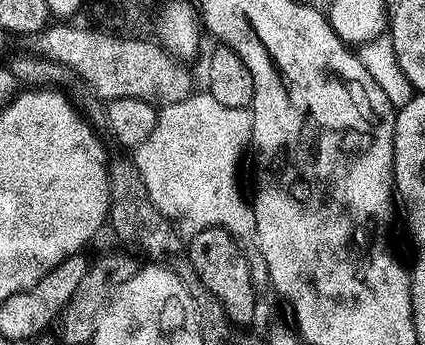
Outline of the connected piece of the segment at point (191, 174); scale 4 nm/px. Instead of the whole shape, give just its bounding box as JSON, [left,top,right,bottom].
[133,93,256,242]

